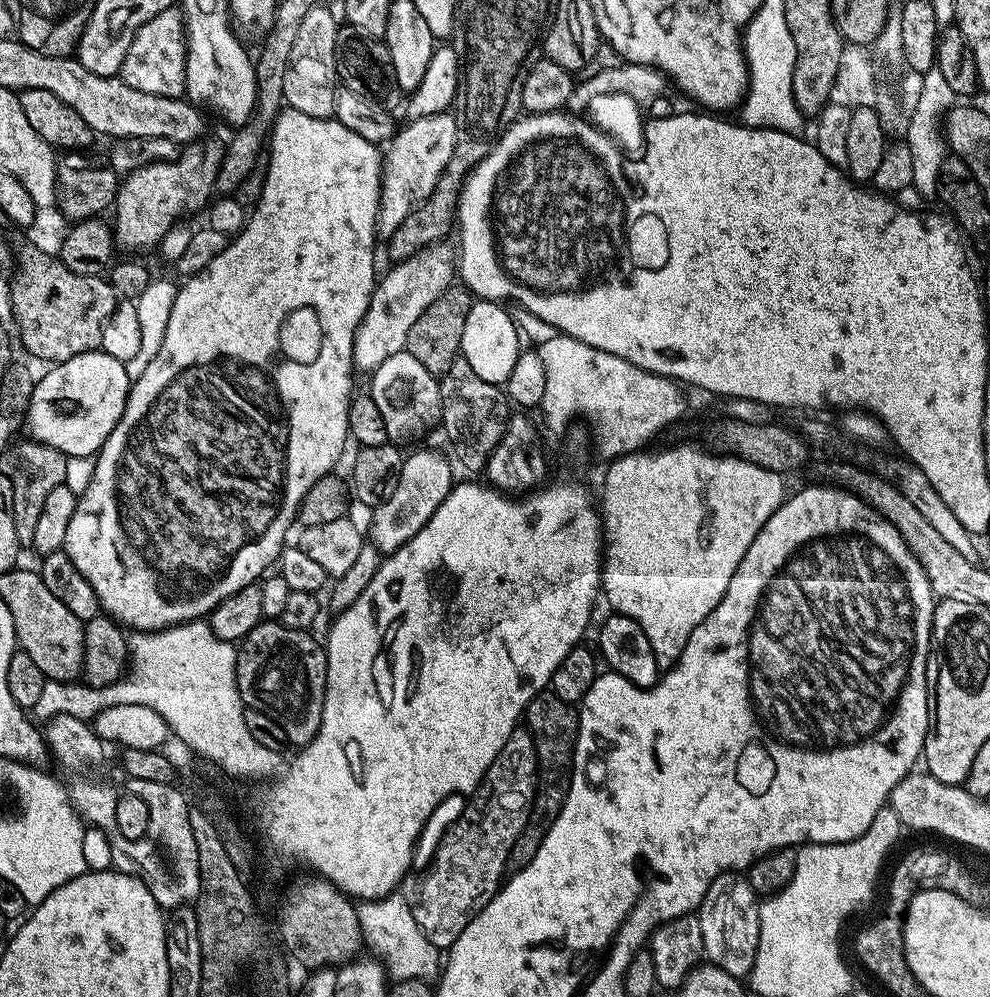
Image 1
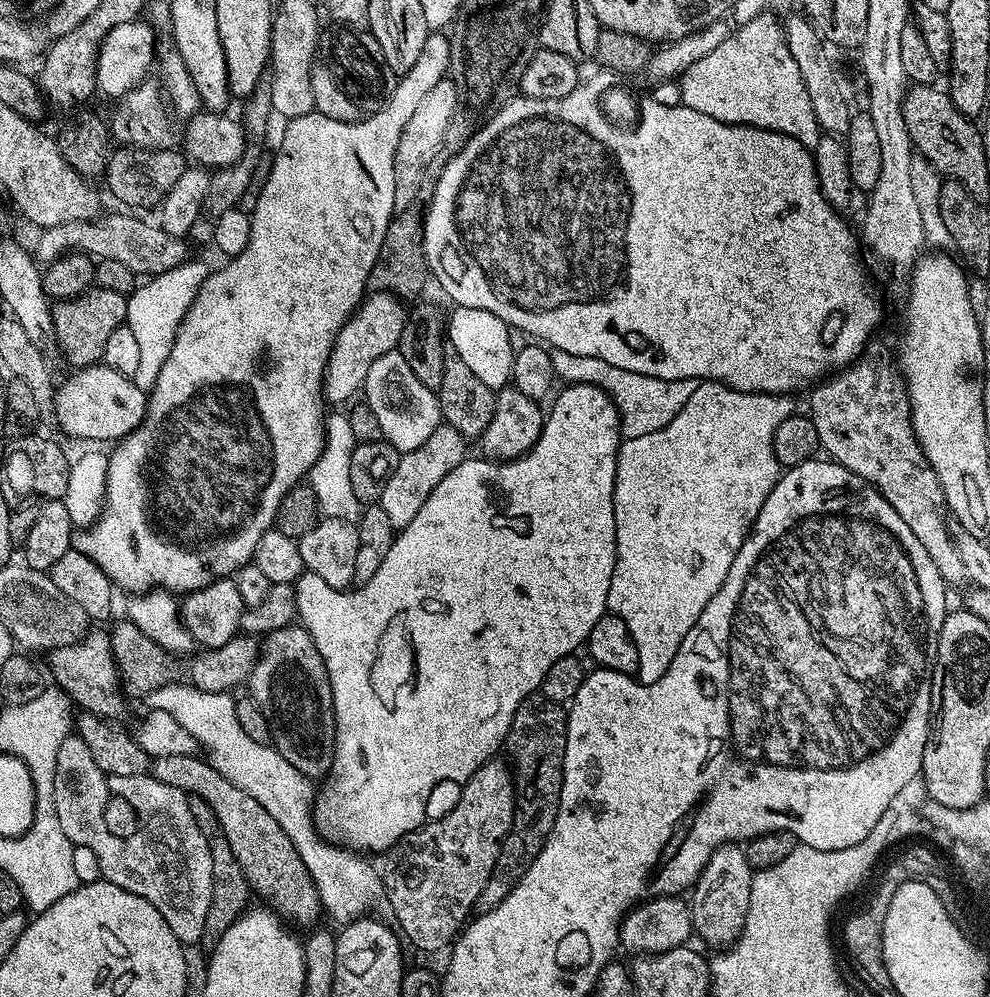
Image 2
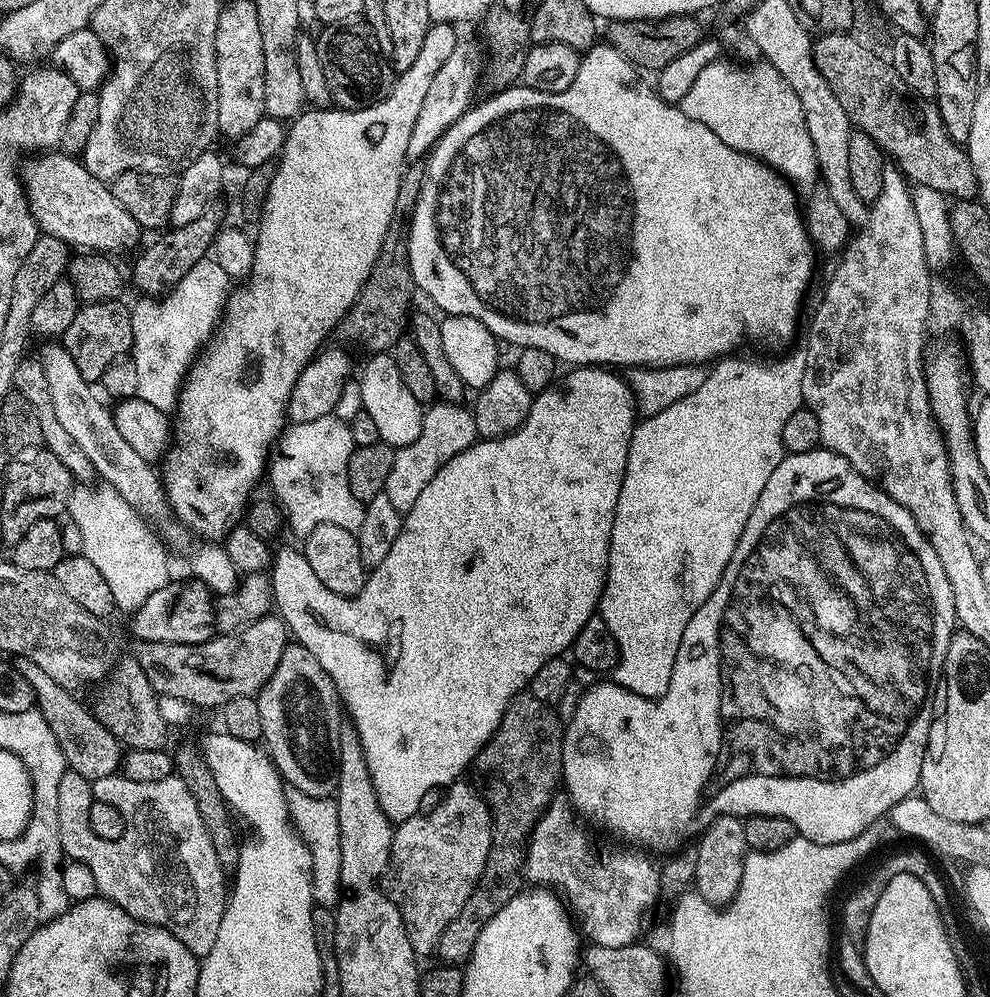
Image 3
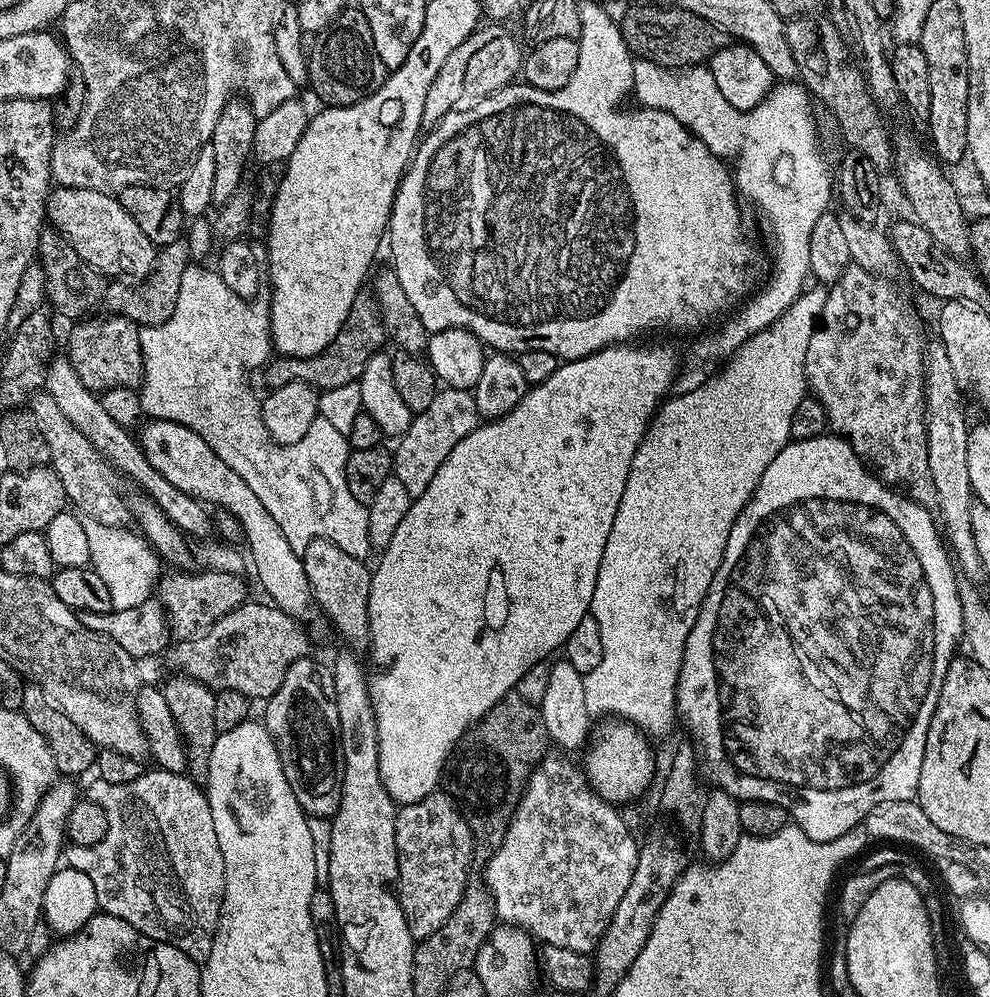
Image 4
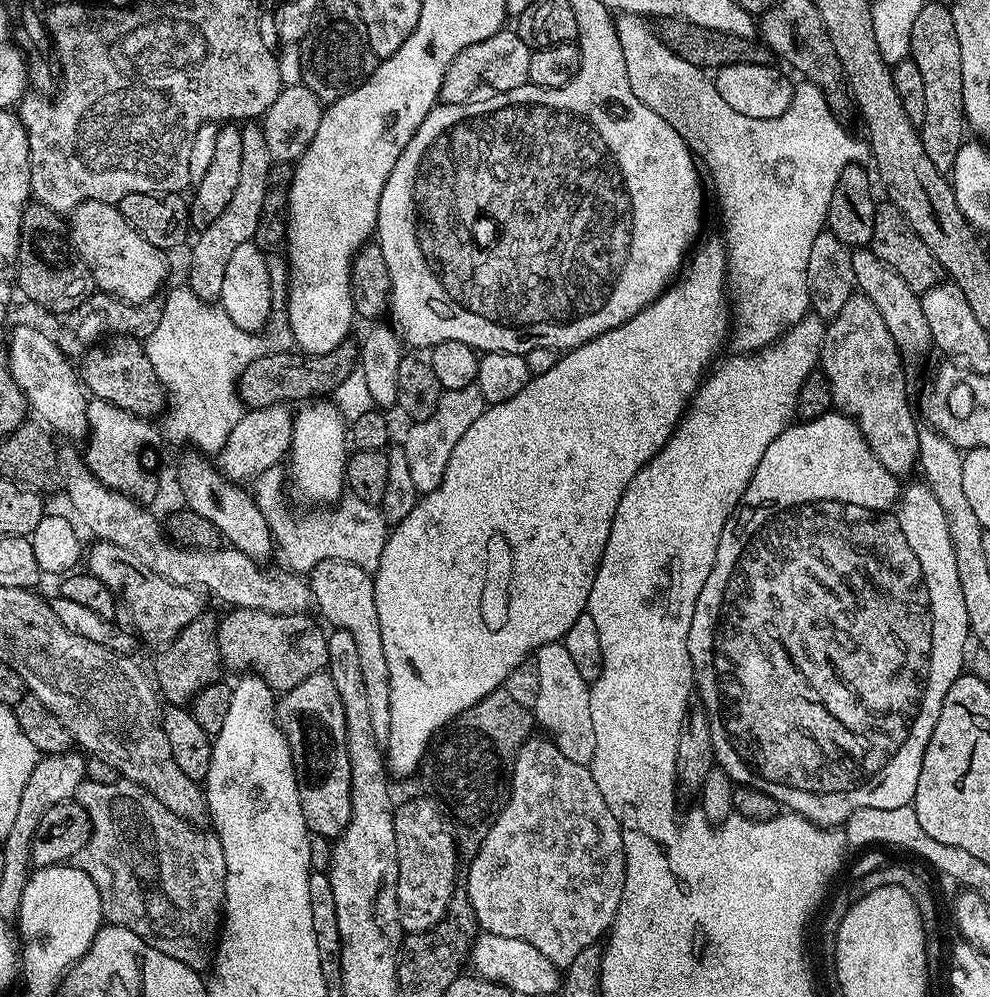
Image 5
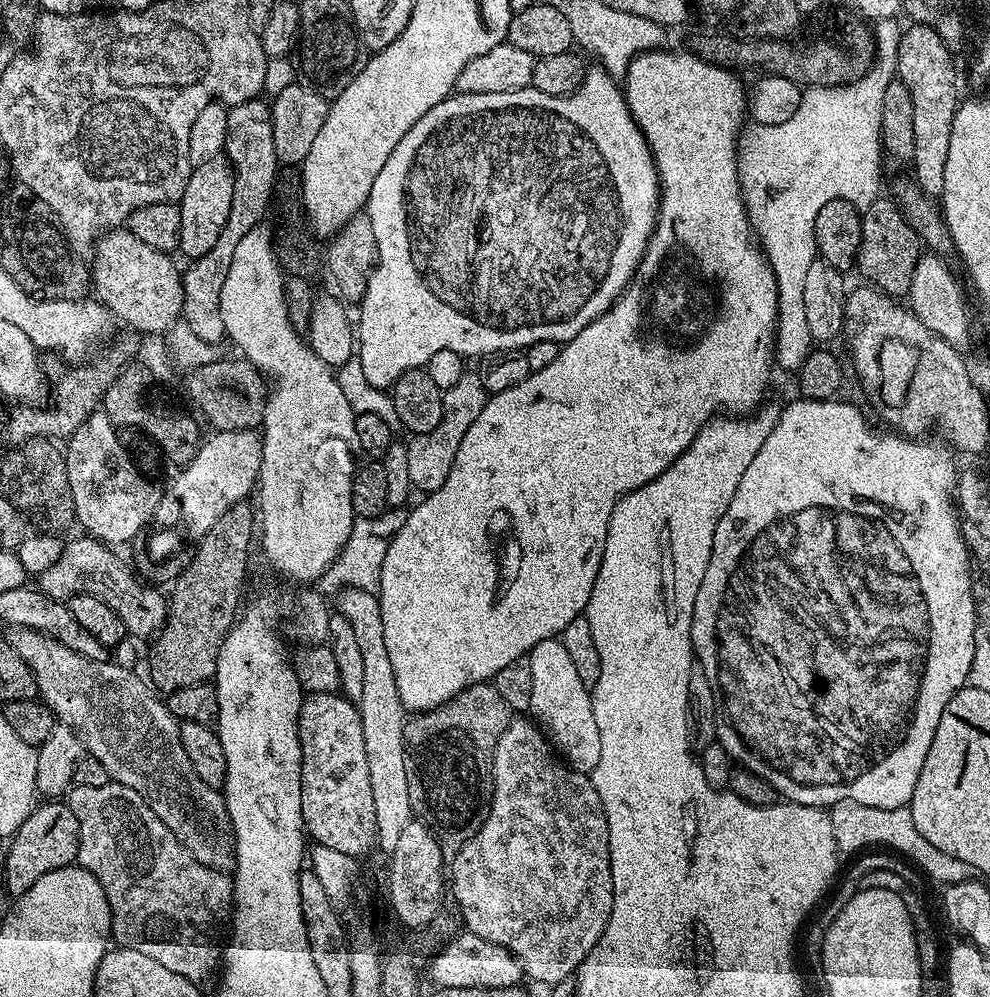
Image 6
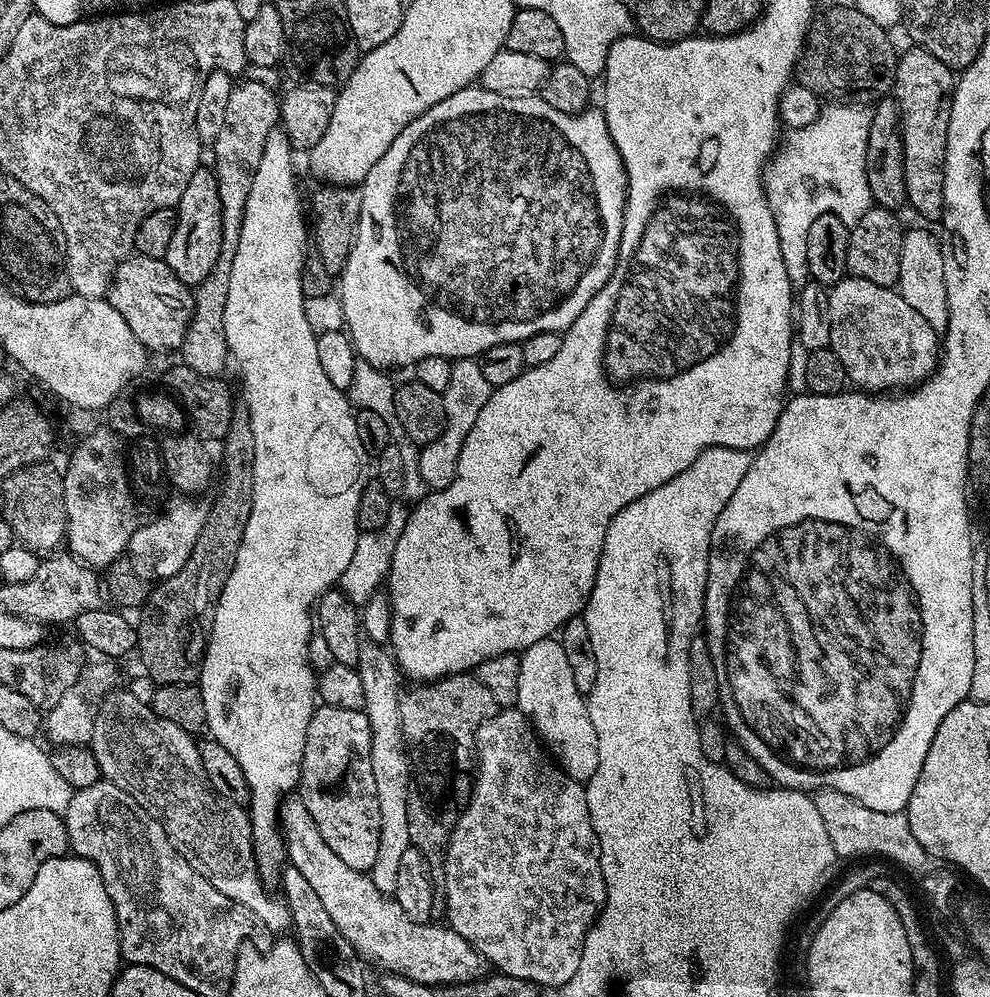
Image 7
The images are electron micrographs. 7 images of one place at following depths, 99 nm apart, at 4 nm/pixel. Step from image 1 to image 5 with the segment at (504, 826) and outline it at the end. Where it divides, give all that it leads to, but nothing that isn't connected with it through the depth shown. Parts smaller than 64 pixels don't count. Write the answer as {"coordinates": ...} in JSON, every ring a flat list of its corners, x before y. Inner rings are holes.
{"coordinates":[[416,796,405,804,397,803,392,814,394,842,398,846,396,897,400,927,405,933,425,932,435,926,446,914,450,898,458,886,458,853,453,829,441,805,435,799,424,796]]}

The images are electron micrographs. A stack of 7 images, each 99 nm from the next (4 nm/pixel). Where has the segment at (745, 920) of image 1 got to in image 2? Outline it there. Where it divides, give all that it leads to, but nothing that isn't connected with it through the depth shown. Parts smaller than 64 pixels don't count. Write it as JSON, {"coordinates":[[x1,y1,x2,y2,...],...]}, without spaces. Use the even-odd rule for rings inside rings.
{"coordinates":[[739,843,723,844,712,851,710,862,702,870,690,892,692,927,697,937,701,936,716,950,724,950,735,944,744,935,744,919,750,910,750,890,754,870,746,862,746,854]]}

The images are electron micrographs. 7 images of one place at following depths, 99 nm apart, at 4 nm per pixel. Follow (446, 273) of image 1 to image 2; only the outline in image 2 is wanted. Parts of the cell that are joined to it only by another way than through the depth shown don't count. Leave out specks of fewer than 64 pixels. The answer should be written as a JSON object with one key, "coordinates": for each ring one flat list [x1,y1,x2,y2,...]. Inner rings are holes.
{"coordinates":[[373,291,369,295,363,297,360,307,353,311,352,317,336,334,336,341,324,371,322,389,323,399,329,405,347,405,353,399,351,396,359,388,361,391,367,385,370,366,374,366,374,362,378,362,378,358,382,358,382,354,397,351,406,319,406,308,403,308,405,305,399,296,395,296,391,292]]}

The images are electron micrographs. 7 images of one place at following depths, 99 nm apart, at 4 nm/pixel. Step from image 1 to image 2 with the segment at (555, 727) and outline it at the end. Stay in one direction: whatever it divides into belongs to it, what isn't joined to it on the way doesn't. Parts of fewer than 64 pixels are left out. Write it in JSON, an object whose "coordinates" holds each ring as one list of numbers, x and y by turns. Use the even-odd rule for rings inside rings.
{"coordinates":[[541,694,527,696,514,714,514,722,508,731,506,752,516,759,514,779,519,796,516,818,512,828,500,847,498,862,492,871,486,890,478,898,475,911,483,914,494,910,514,890,514,886,526,874,526,870,538,858,546,838,552,833,558,818,558,806,564,781,564,755,566,754,566,734,568,714,563,704,556,704]]}

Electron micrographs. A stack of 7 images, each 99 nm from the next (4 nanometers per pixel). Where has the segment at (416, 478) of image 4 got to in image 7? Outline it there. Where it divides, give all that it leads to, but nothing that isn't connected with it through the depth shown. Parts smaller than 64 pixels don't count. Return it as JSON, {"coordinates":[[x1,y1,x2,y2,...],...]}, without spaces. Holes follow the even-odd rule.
{"coordinates":[[465,358,455,361,450,370,450,386,442,393,444,397,444,429,434,442,420,448,418,470,422,474,422,482,426,482,429,490,439,490,450,486,458,470,458,454,462,454,462,442,466,442,466,434,470,434,470,426,474,426,482,406,490,398,493,386,486,382,480,369,480,361,476,358]]}

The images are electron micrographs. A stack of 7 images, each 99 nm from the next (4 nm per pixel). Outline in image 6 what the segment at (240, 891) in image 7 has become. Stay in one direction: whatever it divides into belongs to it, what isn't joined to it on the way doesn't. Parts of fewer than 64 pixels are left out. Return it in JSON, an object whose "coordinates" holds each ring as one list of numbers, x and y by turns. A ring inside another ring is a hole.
{"coordinates":[[21,628,13,631,11,634,13,635,10,636,12,647,18,650,18,654,24,659,26,666,30,666,30,670,34,674,39,699,47,704,52,715,56,717,59,723,68,725,76,732,76,735,80,737,83,747,86,749,87,755,98,758,98,762,102,762,102,766,106,766,109,777,115,783,122,786,130,786,135,792,142,794,142,798,152,807,154,814,158,814,158,818,162,818,162,822,176,835,178,842,182,842,182,846,186,846,186,850,194,859,211,868,217,868,222,873,227,873,233,867,236,858,236,845,232,843,230,814,224,805,223,795,217,789,206,786,206,782,202,782,202,778,198,778,198,774,194,774,194,766,190,766,190,758,186,758,186,750,182,750,180,724,176,717,170,714,167,703,159,695,154,694,153,689,145,681,144,685,130,669,123,668,120,664,112,664,113,661,111,659,91,660,90,658,82,658,82,654,78,654,74,650,62,646,62,642,58,642,53,636,47,636,45,632,35,632,32,628]]}

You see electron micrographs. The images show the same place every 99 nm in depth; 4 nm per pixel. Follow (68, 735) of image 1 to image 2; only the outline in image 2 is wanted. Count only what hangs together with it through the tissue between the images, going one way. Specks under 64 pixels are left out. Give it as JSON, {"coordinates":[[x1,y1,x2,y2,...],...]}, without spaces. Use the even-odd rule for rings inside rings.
{"coordinates":[[70,734,59,747,55,758,54,800,58,813,59,826,73,847,86,846,98,854,100,868,120,868,120,864,140,864,144,856,140,856,140,848,136,848,136,839,119,838,111,834,106,825,105,806,112,795,108,777,94,762,90,748,82,742,78,734]]}

